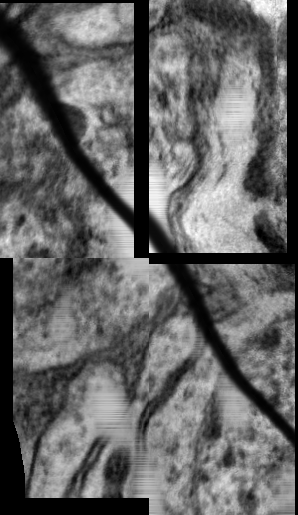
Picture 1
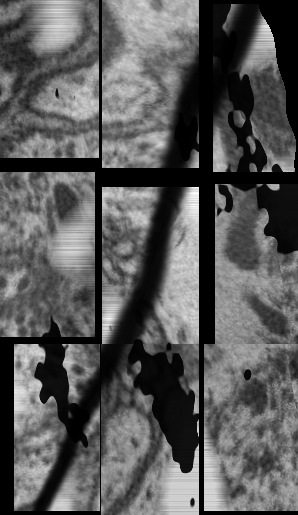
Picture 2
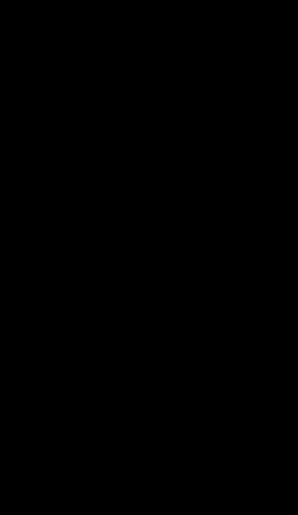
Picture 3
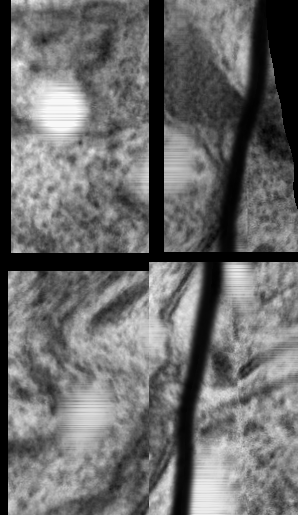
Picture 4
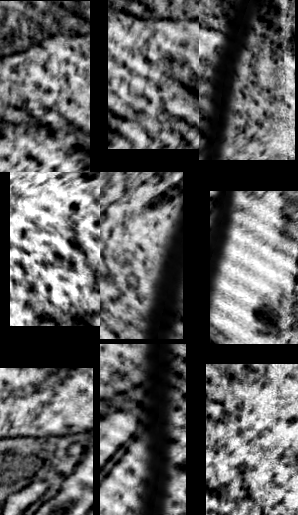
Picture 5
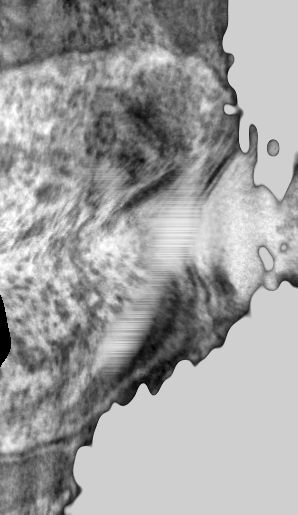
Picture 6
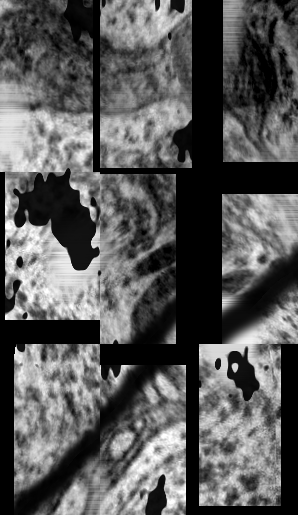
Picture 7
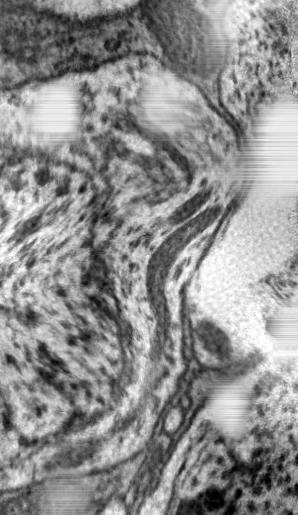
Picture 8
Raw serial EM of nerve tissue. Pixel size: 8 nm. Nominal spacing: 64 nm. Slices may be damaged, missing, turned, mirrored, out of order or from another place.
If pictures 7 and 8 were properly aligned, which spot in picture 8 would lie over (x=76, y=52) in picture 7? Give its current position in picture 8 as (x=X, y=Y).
(x=49, y=23)

